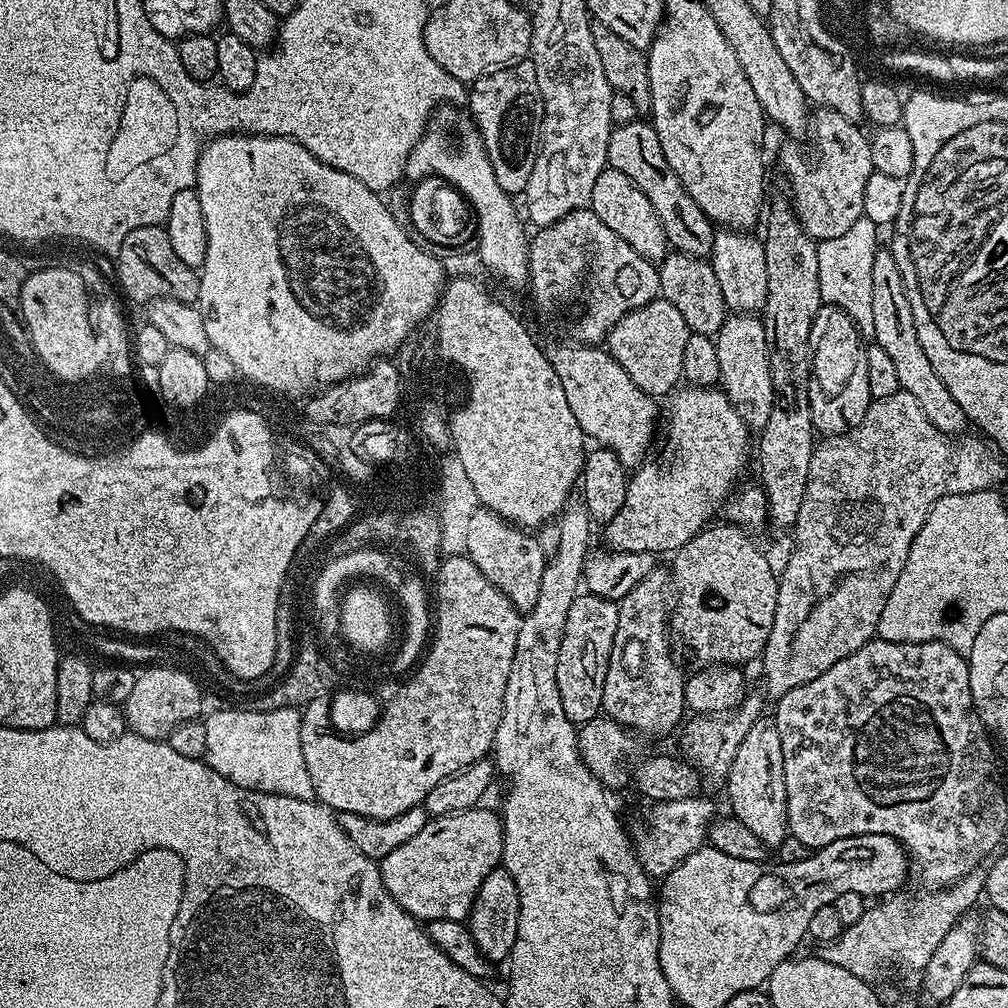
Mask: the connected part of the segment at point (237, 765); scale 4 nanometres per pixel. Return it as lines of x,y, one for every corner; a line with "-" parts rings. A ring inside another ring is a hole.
231,706
214,711
203,721
206,726
205,763
243,789
313,799
313,782
302,753
300,713
295,708
258,712
235,710

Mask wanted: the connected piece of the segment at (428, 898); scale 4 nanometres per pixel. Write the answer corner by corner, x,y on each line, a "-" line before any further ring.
477,806
467,809
465,812
446,814
429,819
426,826
422,826
422,830
418,830
418,834
414,834
414,838
402,842
402,846
398,846
398,850
390,850
390,854
386,854
384,859
379,861
380,877
386,886
386,890
394,898
394,902
398,902
398,906
402,906
402,910
406,910
411,916
415,916
417,921
427,922
430,920
462,920
467,921
468,915
472,912
472,907
476,901
476,895
480,892
482,882
486,882
486,874
490,874
494,869
501,867
504,858
504,821
499,811
491,812
485,806

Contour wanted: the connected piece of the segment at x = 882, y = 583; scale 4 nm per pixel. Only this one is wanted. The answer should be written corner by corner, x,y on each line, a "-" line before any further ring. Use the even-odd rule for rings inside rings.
901,390
890,394
890,398
873,400
872,405
868,407
866,418
862,418
862,422
856,428
852,428
848,432
829,435
828,444
817,443
813,447
806,494
802,498
802,510
798,510
798,518
794,525
796,545
793,546
792,553
789,554
788,561
784,564
784,572
782,568
778,576
780,581
778,606
774,606
774,626
770,630
770,638
766,642
762,657
765,688
763,691
768,696
770,694
772,698
779,698
790,694
790,690
794,690
798,686
806,686
806,682
814,682
814,678
818,678
818,674
826,674
826,670
830,670
830,666
834,666
834,662
842,662
842,658
854,654
854,650
858,650
866,641
876,636
878,618
882,618
882,606
886,606
886,598
890,598
890,590
894,590
894,582
898,582
898,574
902,574
902,566
906,566
910,546
914,542
918,530
922,530
922,522
926,522
926,518
930,514
934,502
938,502
938,498
950,494
970,494
978,490
997,487
996,483
1004,476
1004,464
999,460
1001,457
997,455
993,445
987,439
981,438
979,435
976,435
977,437
968,435
953,438
942,430
938,430
934,426
934,422
930,422
930,418
926,418
926,414
922,414
922,406
918,406
918,401
911,394
906,394

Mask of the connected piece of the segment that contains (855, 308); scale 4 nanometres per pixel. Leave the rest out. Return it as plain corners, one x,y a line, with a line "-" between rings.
864,215
841,234
839,238
830,238
817,243
818,250
818,286
820,299
824,304
833,304
841,308
854,322
854,326
865,338
874,337
874,254
878,247
876,241
878,226

